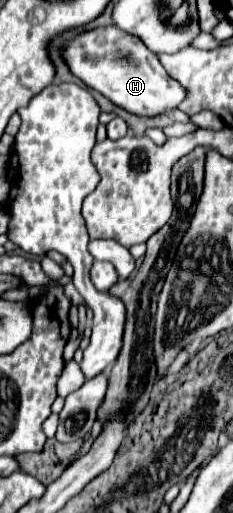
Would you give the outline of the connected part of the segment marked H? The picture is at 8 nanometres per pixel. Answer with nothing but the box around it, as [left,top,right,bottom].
[62,26,184,116]

